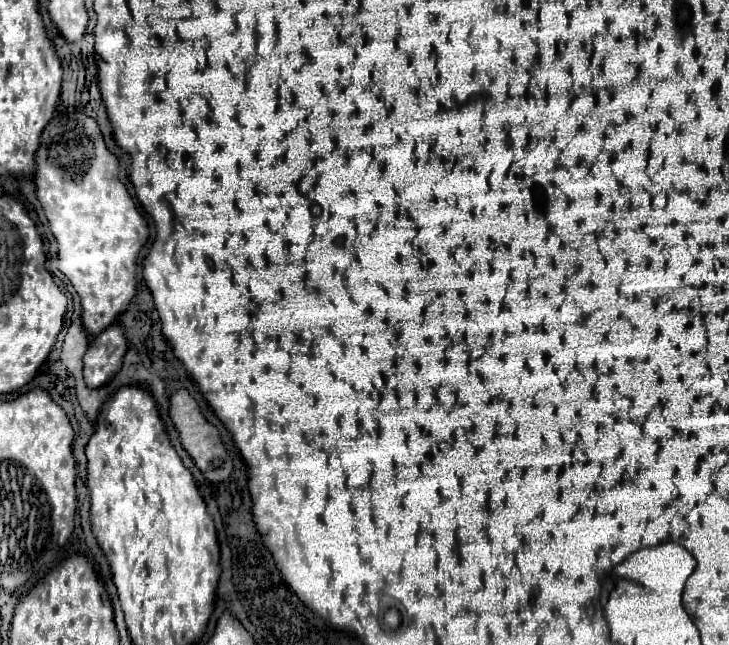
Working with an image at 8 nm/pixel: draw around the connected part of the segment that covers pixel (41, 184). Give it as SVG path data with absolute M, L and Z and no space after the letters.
M78 109L56 111L42 131L34 183L38 201L50 221L50 231L58 241L58 267L80 295L84 329L96 335L126 311L126 305L136 293L136 259L148 239L146 219L138 213L126 185L120 181L120 159L108 151L98 123Z

